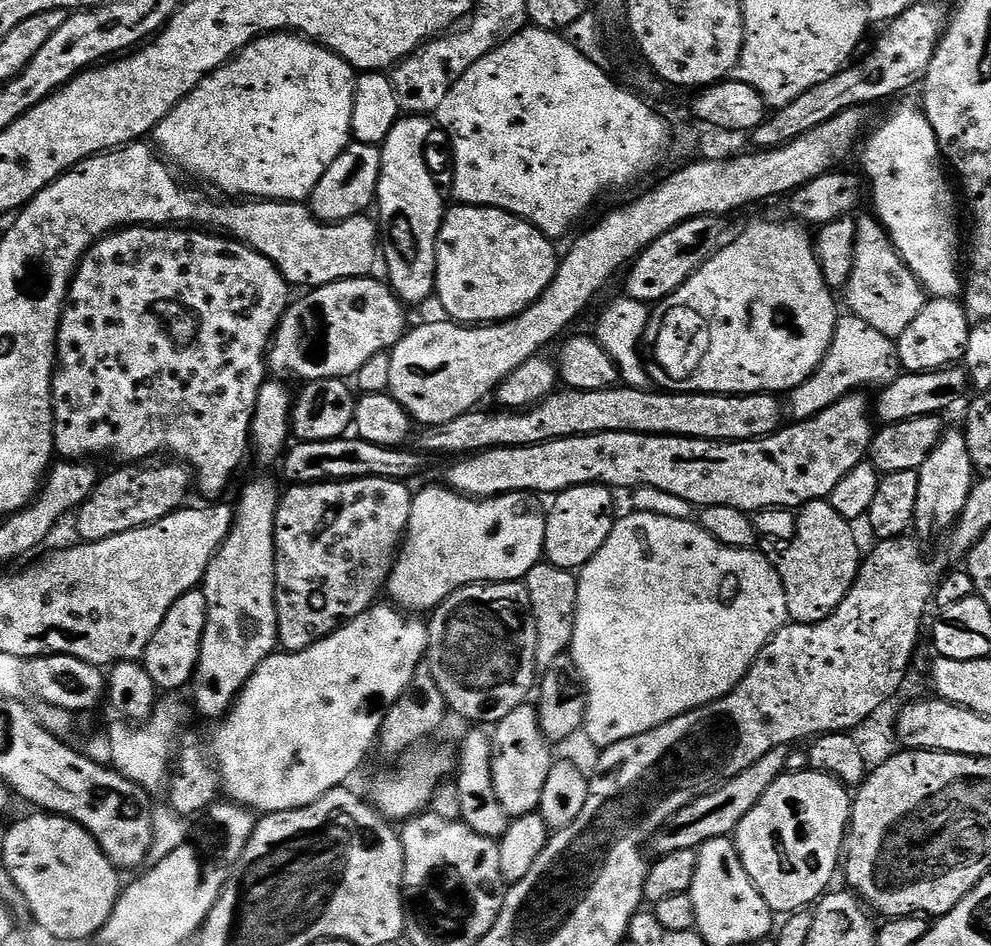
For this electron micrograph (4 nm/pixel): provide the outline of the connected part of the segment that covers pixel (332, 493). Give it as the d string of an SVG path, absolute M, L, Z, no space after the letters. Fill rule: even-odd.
M362 478L361 480L330 480L326 484L293 484L280 497L280 505L276 508L276 634L278 644L283 651L297 652L306 650L314 642L337 632L343 624L358 618L358 614L368 611L377 603L376 596L385 591L388 575L396 553L403 541L404 532L410 520L410 506L414 495L413 489L405 481L387 480L386 478Z

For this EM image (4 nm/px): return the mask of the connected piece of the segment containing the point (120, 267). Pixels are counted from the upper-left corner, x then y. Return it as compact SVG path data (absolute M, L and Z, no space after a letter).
M129 226L129 227L127 227L127 228L122 228L122 229L119 229L119 230L117 230L117 231L115 231L115 232L110 232L110 233L108 233L108 235L106 235L106 236L103 236L103 237L102 237L102 238L101 238L101 240L97 240L97 241L96 241L96 243L95 243L95 244L93 244L93 245L92 245L92 247L91 247L91 248L89 248L89 250L88 250L88 252L87 252L87 254L86 254L86 255L84 255L84 258L83 258L83 260L81 260L81 261L80 261L80 266L79 266L79 268L77 268L77 269L76 269L76 275L75 275L75 276L73 276L73 277L72 277L72 282L71 282L71 284L69 284L69 285L68 285L68 296L67 296L67 299L66 299L66 300L65 300L65 301L64 301L64 311L63 311L63 312L61 312L61 314L60 314L60 328L59 328L59 329L57 329L57 331L56 331L56 362L55 362L55 365L54 365L54 371L53 371L53 374L52 374L52 433L53 433L53 434L54 434L54 442L55 442L55 443L56 443L56 452L57 452L57 453L59 453L59 455L61 455L61 454L62 454L62 455L64 455L64 456L61 456L61 457L63 457L63 459L64 459L64 460L65 460L65 461L68 461L68 462L80 462L80 461L83 461L83 460L84 460L84 459L85 459L85 458L92 458L92 457L88 457L88 456L117 456L117 458L118 458L118 459L120 459L120 462L148 462L148 461L151 461L151 460L152 460L152 459L153 459L153 458L160 458L160 457L163 457L163 456L160 456L160 455L162 455L162 454L163 454L163 452L169 452L169 454L170 454L170 455L172 455L172 456L169 456L169 457L172 457L172 458L175 458L175 459L176 459L176 460L177 460L177 461L179 461L179 463L181 463L181 464L183 464L183 465L185 465L185 466L187 466L187 467L188 467L188 468L189 468L189 469L190 469L190 471L191 471L191 473L192 473L192 475L193 475L193 477L194 477L194 484L195 484L195 487L196 487L196 488L197 488L197 489L198 489L198 488L199 488L199 487L200 487L200 492L201 492L201 494L202 494L202 495L204 495L204 496L216 496L216 497L212 497L212 498L220 498L220 497L223 497L223 496L220 496L220 495L222 495L222 494L223 494L223 492L224 492L224 491L226 491L226 490L227 490L227 488L228 488L228 483L230 483L230 482L231 482L231 480L232 480L232 475L234 475L234 474L235 474L235 472L236 472L236 471L238 471L238 470L239 470L239 468L240 468L240 459L242 459L242 458L243 458L243 456L244 456L244 451L246 451L246 450L247 450L247 448L250 448L250 429L251 429L251 426L252 426L252 411L254 411L254 410L255 410L255 409L256 409L256 399L257 399L257 398L258 398L258 394L259 394L259 393L260 393L260 388L261 388L261 386L262 386L262 385L264 385L264 383L266 383L266 375L265 375L265 376L264 376L264 372L265 372L265 373L266 373L266 361L267 361L267 358L268 358L268 350L269 350L269 347L270 347L270 341L271 341L271 339L272 339L272 337L273 337L273 336L275 336L275 335L276 335L276 327L278 327L278 326L279 326L279 325L280 325L280 319L282 319L282 318L283 318L283 316L284 316L284 312L285 312L285 311L286 311L286 310L287 310L287 309L288 309L288 305L289 305L289 303L290 303L290 295L289 295L289 296L288 296L288 291L290 291L290 285L289 285L289 283L288 283L288 281L287 281L287 280L285 280L285 278L284 278L284 275L282 275L282 273L280 273L280 271L279 271L279 270L277 270L277 268L276 268L276 267L275 267L275 266L274 266L274 262L270 262L270 258L266 258L266 257L265 257L265 256L263 256L263 255L262 255L262 254L258 254L258 250L254 250L254 249L253 249L253 248L251 248L251 247L250 247L250 246L249 246L249 244L243 244L243 242L241 242L241 240L233 240L233 239L231 239L231 238L229 238L229 237L227 237L227 236L225 236L225 235L223 235L223 234L217 234L217 233L215 233L215 232L213 232L213 231L211 231L211 230L193 230L193 229L192 229L192 228L191 228L191 227L188 227L188 226Z

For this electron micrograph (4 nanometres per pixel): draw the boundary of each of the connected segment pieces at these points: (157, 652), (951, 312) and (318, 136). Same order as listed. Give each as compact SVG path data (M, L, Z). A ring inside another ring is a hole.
M193 590L182 594L182 598L178 598L178 602L170 606L166 618L162 618L162 626L158 626L154 638L150 638L142 661L150 678L154 678L157 689L180 688L187 680L189 683L195 677L207 621L208 603L203 591Z
M929 299L922 306L918 318L914 318L914 322L910 322L910 326L906 326L906 330L896 340L896 352L900 356L901 369L904 372L933 372L939 368L951 368L959 365L966 354L966 342L969 338L970 321L964 305L959 299Z
M273 32L260 36L253 44L247 44L241 52L237 52L228 63L215 68L185 100L178 102L178 106L174 106L170 114L166 114L166 118L162 118L162 122L156 127L154 133L154 144L169 161L177 160L190 175L197 176L198 179L205 180L208 184L213 184L220 192L225 192L225 194L220 193L225 197L304 202L311 197L314 186L322 182L322 174L330 170L334 158L338 158L352 140L352 107L357 79L357 73L352 65L347 64L343 58L336 56L331 50L322 47L314 40L288 32Z

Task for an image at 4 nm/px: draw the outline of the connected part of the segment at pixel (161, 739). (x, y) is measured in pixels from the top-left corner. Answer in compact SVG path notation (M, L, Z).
M161 699L147 720L133 726L123 719L113 719L113 724L106 728L106 735L110 738L111 767L120 772L130 782L134 782L142 791L155 794L165 791L170 780L170 769L174 764L174 748L172 743L188 716L188 708L180 700Z

